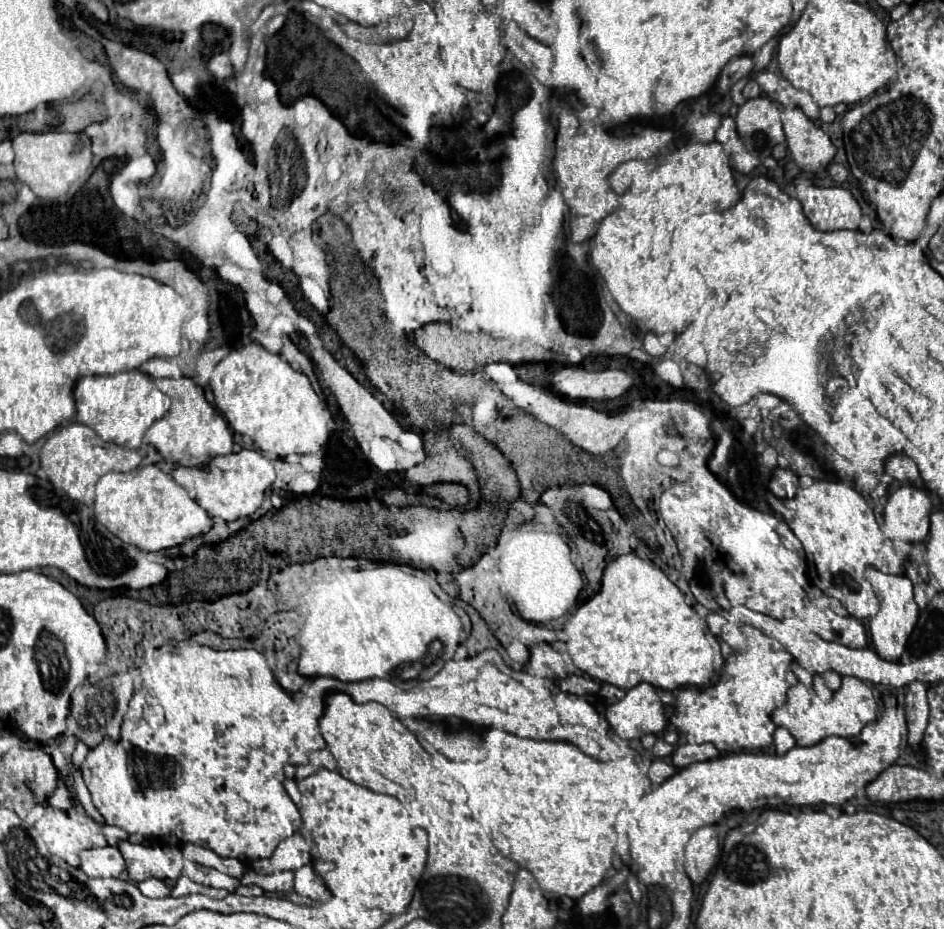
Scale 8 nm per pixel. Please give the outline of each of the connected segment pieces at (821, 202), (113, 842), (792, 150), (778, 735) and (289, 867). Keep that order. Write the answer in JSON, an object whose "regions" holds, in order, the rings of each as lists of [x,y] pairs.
{"regions":[[[[809,180],[797,182],[797,198],[805,216],[817,230],[857,230],[863,212],[859,202],[839,186],[815,186]]],[[[103,824],[101,826],[101,834],[105,836],[109,846],[117,846],[121,840],[127,840],[127,832],[117,828],[117,826],[111,826],[111,824]]],[[[783,108],[781,122],[787,136],[789,155],[801,170],[821,172],[835,160],[837,148],[831,138],[799,108]]],[[[777,728],[777,732],[775,732],[775,748],[777,748],[777,752],[779,754],[785,754],[787,750],[791,750],[793,746],[795,746],[795,740],[793,740],[793,736],[789,734],[789,730],[785,730],[785,728]]],[[[293,834],[291,838],[285,838],[277,850],[271,856],[271,864],[275,870],[281,872],[295,872],[305,864],[311,864],[311,846],[305,842],[301,834]]]]}

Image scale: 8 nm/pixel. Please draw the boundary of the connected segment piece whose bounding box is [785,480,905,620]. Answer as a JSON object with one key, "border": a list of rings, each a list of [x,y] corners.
{"border":[[[815,480],[807,488],[799,488],[797,494],[785,500],[785,508],[793,512],[793,518],[787,522],[791,532],[803,542],[803,548],[811,554],[817,572],[819,572],[819,590],[827,596],[837,598],[853,618],[873,618],[879,612],[879,598],[875,596],[869,580],[865,578],[867,568],[879,568],[883,572],[901,572],[903,570],[903,552],[895,550],[895,544],[881,532],[875,514],[869,506],[869,498],[859,494],[855,488],[843,482]]]}

